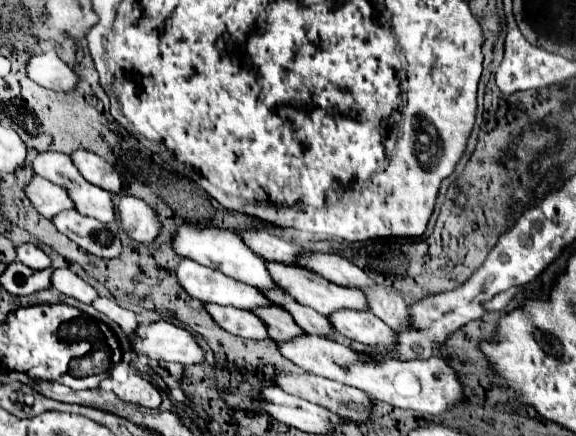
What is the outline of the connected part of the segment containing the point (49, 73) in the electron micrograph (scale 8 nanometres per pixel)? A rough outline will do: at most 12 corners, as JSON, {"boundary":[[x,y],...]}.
{"boundary":[[54,50],[30,56],[26,74],[56,92],[72,90],[76,74]]}

